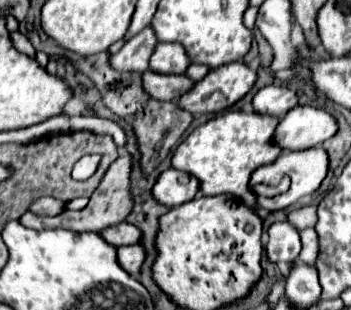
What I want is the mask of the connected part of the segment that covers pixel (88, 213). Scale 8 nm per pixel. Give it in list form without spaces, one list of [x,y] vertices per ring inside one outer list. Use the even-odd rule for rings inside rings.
[[[122,155],[110,165],[108,173],[104,175],[104,181],[98,185],[96,193],[90,197],[90,203],[86,205],[86,209],[82,209],[82,211],[68,211],[66,209],[56,217],[40,217],[40,215],[34,215],[34,213],[26,211],[22,215],[22,223],[24,223],[24,227],[32,227],[32,229],[38,229],[38,231],[52,229],[52,227],[66,227],[66,229],[72,229],[72,231],[102,231],[110,225],[118,225],[118,223],[126,221],[126,217],[134,209],[134,199],[132,199],[132,193],[130,193],[130,173],[132,173],[132,157]]]

